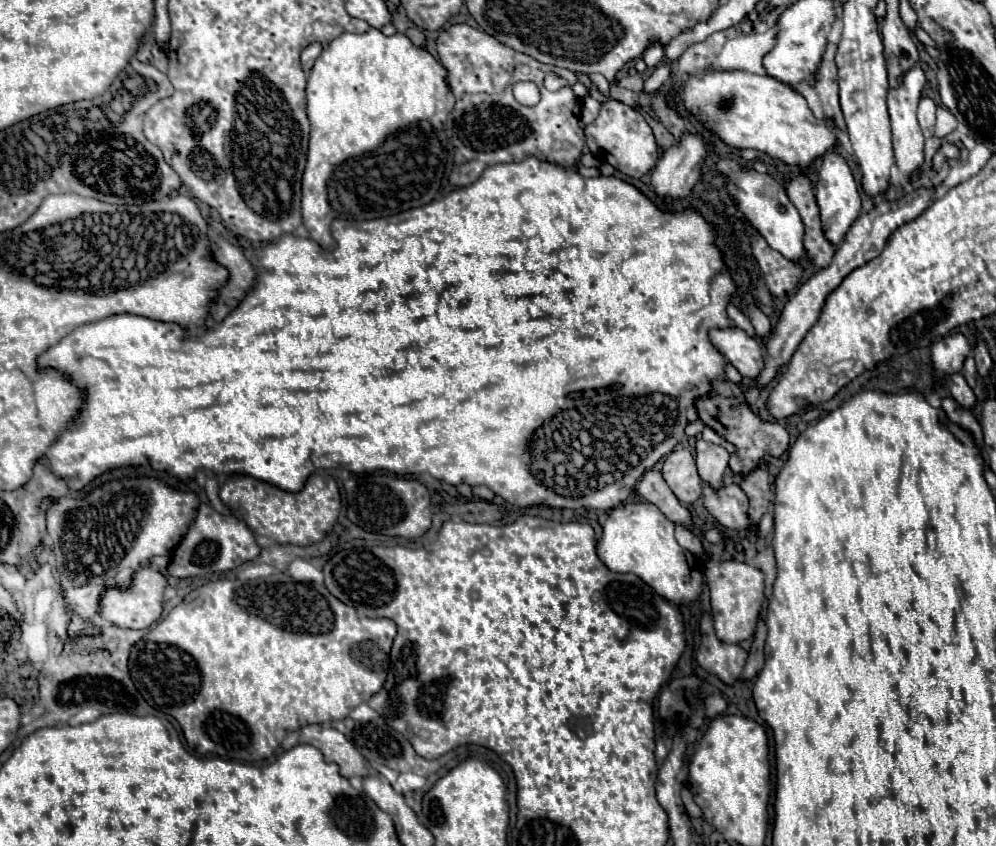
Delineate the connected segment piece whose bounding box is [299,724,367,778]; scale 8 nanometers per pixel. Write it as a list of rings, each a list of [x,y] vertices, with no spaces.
[[[309,724],[299,730],[299,744],[313,744],[325,756],[325,762],[333,762],[339,766],[341,776],[367,776],[365,758],[357,752],[357,748],[335,728],[327,728],[321,724]]]

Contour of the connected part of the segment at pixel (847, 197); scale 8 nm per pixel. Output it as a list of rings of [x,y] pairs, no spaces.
[[[827,152],[821,158],[821,170],[819,170],[819,180],[817,180],[815,190],[817,190],[815,192],[817,204],[821,208],[821,222],[823,222],[825,238],[833,244],[839,244],[845,238],[849,226],[855,222],[855,218],[861,212],[861,198],[857,192],[855,178],[851,174],[849,164],[845,162],[845,158],[839,152]]]

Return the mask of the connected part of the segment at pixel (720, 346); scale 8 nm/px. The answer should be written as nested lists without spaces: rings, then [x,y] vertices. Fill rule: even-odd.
[[[737,326],[713,328],[709,330],[709,340],[725,356],[725,360],[741,372],[741,376],[753,380],[763,370],[763,350],[745,330]]]

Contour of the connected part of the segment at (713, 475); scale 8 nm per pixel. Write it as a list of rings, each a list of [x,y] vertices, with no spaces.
[[[699,438],[695,444],[695,462],[703,482],[711,484],[713,488],[719,488],[723,484],[723,474],[729,462],[729,452],[723,446]]]

